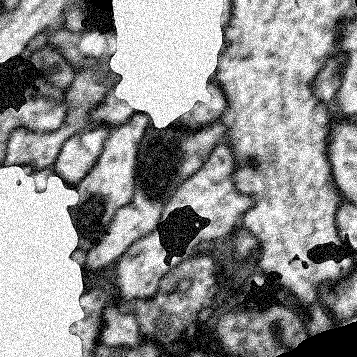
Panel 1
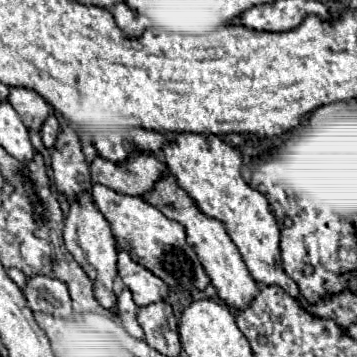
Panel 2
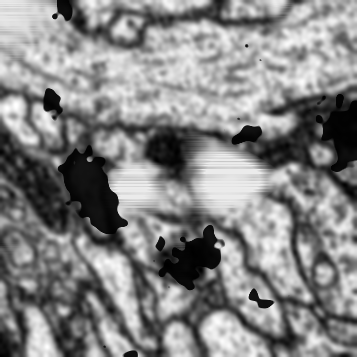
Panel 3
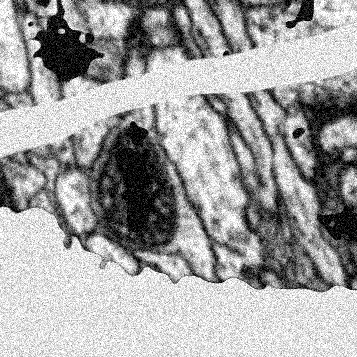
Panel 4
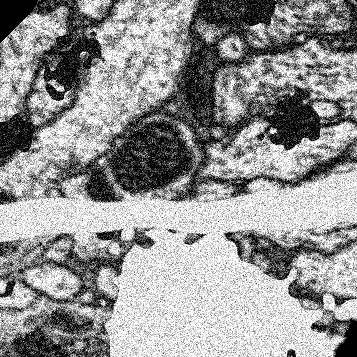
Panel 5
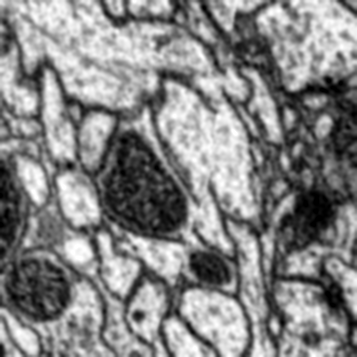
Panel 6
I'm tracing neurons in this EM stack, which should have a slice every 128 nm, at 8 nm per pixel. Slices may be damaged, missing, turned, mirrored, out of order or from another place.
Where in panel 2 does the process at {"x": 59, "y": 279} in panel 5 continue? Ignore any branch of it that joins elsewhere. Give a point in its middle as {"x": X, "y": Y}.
{"x": 33, "y": 108}

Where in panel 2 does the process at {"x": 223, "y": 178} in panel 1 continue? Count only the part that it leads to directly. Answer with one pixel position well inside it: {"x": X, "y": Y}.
{"x": 210, "y": 170}

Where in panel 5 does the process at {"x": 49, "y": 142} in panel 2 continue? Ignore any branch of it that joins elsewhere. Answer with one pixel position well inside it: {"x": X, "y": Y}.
{"x": 59, "y": 251}

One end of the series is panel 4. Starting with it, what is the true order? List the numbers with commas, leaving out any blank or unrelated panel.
4, 6, 1, 2, 3, 5

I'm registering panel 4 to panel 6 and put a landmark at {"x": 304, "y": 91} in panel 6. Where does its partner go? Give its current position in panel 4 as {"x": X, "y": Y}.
{"x": 310, "y": 107}

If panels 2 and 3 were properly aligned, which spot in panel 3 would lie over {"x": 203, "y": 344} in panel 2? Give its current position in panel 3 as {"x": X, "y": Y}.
{"x": 220, "y": 348}

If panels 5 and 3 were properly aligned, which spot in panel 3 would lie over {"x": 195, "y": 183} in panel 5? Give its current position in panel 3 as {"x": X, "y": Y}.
{"x": 195, "y": 203}

